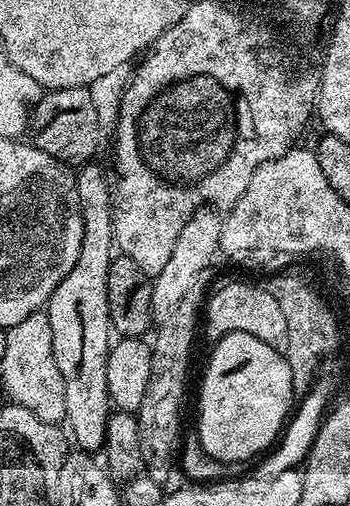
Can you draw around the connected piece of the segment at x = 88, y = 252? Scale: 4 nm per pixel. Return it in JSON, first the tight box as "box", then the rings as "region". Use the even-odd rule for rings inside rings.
{"box":[45,165,113,452],"region":[[[84,165],[75,180],[79,208],[83,212],[81,256],[77,256],[73,272],[57,284],[45,307],[49,328],[53,328],[53,360],[57,360],[61,380],[65,380],[65,426],[69,434],[71,429],[70,437],[73,442],[75,437],[79,445],[76,447],[83,452],[102,451],[107,421],[113,413],[105,380],[107,351],[113,345],[111,313],[107,307],[107,269],[113,257],[113,190],[102,168],[95,165]]]}

